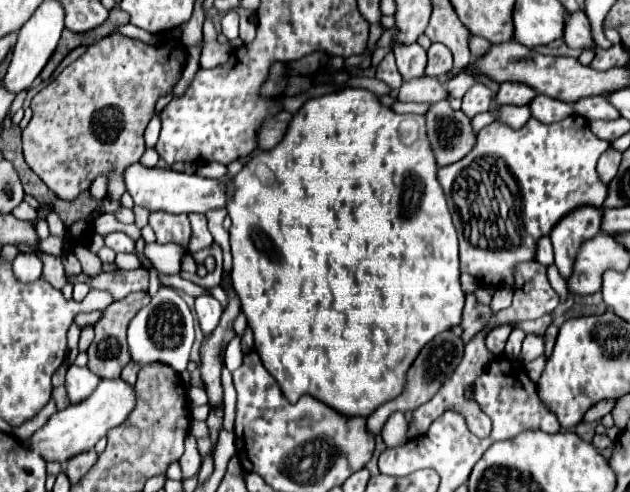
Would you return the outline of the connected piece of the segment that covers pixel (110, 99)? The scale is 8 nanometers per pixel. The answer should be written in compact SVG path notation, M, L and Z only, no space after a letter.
M115 33L93 43L83 57L33 97L33 117L23 129L27 165L61 199L75 199L99 175L109 177L109 197L121 199L127 191L121 175L129 163L141 159L143 131L153 117L155 103L181 79L185 61L185 47L175 39L151 47Z

